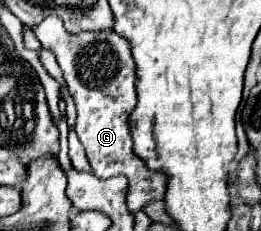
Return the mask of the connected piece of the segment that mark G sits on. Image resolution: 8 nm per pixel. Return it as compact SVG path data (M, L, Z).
M57 16L45 18L39 26L33 28L33 32L43 48L55 52L57 62L63 70L63 78L77 108L75 132L85 148L93 174L99 178L111 178L119 174L127 176L127 208L131 212L141 210L151 200L161 200L165 194L165 176L161 172L151 172L145 162L133 154L131 148L133 140L127 120L137 104L137 78L129 42L111 30L81 30L77 34L71 34L65 30L61 18Z

